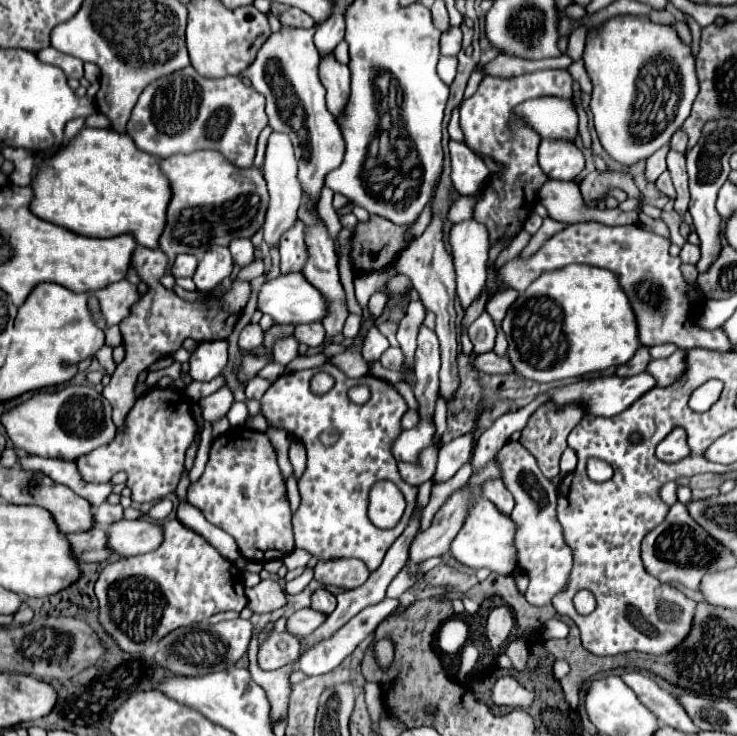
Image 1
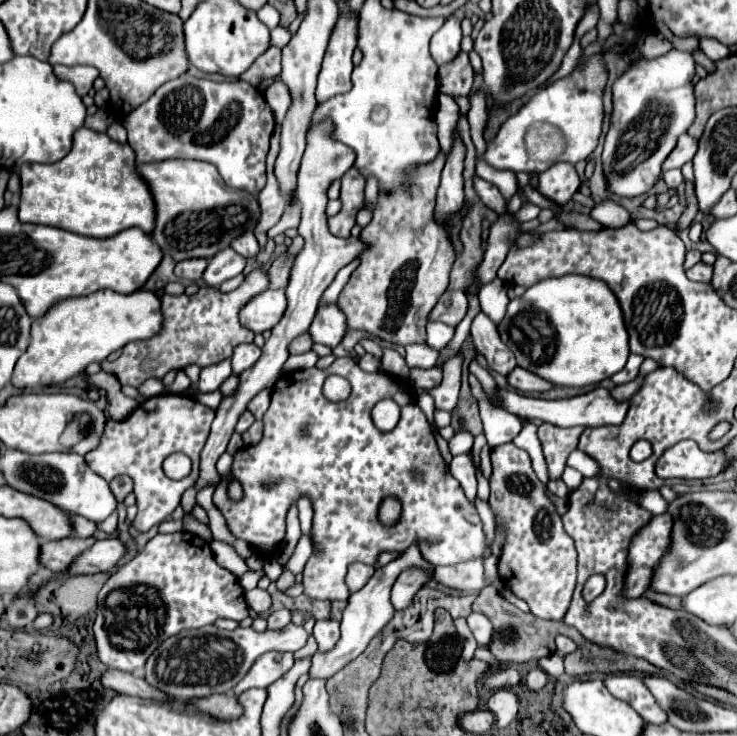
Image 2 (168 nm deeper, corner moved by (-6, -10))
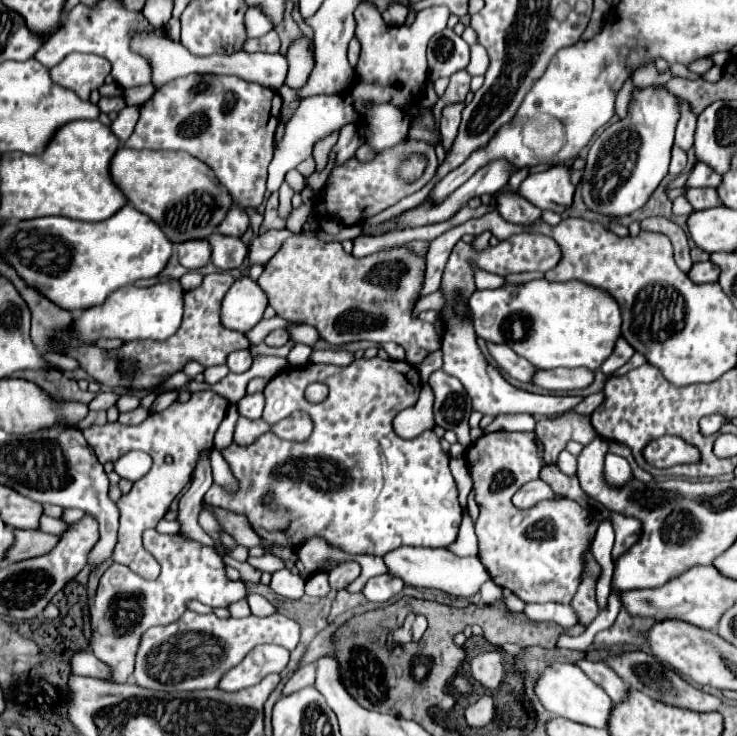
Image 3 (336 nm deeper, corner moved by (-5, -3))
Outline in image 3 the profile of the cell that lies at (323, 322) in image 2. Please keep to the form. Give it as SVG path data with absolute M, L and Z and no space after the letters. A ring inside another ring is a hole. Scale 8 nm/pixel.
M295 325L295 327L287 327L289 339L297 341L297 343L305 343L305 345L315 345L317 341L317 331L313 331L313 327L309 325Z

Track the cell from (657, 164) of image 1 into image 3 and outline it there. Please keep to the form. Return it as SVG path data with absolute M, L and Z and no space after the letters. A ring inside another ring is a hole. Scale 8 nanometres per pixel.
M681 99L681 115L677 121L677 131L675 131L675 145L681 149L689 151L693 147L693 133L695 133L695 123L697 115L691 111L689 103Z

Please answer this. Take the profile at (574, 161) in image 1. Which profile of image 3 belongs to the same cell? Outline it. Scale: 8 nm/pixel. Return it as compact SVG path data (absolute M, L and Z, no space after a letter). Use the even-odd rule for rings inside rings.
M555 165L543 173L531 173L517 195L539 207L541 211L563 213L573 203L575 187L569 181L569 169L565 165Z

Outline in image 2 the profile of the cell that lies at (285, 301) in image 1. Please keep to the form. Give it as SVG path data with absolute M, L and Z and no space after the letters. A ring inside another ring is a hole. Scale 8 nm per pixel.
M266 290L250 300L240 314L242 326L250 328L252 332L272 330L286 312L286 294L284 290Z

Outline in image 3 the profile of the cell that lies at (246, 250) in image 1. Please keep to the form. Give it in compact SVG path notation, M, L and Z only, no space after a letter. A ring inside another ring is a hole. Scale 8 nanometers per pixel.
M231 205L225 219L221 221L221 225L217 227L219 233L225 233L225 235L243 235L249 227L249 217L247 213L237 207L237 205Z

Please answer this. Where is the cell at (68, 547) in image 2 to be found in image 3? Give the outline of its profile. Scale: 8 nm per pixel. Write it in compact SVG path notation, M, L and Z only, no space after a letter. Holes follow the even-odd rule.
M15 529L15 541L9 547L5 561L15 563L15 561L31 559L35 555L45 555L45 551L53 549L53 543L57 543L57 535L49 535L49 533L41 533L41 531Z

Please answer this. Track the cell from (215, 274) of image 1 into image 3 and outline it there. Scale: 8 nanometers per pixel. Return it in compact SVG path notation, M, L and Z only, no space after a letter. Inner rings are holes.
M215 233L213 237L209 237L211 243L211 261L219 267L219 269L237 269L241 267L245 255L247 255L247 247L241 241L241 237L233 237L233 235L221 235Z

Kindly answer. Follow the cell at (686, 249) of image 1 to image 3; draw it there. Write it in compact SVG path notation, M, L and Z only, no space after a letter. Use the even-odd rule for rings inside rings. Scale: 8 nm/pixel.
M703 261L703 263L695 263L689 271L689 279L693 283L715 283L719 277L719 267L713 267L713 263Z

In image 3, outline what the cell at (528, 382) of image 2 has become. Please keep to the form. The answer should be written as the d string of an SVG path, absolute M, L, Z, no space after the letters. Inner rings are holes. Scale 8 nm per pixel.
M577 367L577 369L551 369L551 371L537 371L535 375L535 383L543 389L551 389L551 391L571 391L571 389L585 389L593 383L595 373L585 369L585 367Z

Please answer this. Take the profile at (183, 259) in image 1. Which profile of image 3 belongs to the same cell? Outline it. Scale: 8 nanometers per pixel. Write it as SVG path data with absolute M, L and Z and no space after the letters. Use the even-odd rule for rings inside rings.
M189 239L185 243L177 245L179 263L191 271L203 267L211 259L211 247L207 239Z

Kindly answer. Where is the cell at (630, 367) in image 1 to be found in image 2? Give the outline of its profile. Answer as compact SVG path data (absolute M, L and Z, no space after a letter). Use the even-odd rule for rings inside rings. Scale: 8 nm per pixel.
M630 354L626 366L624 366L618 374L612 376L612 382L614 382L614 384L626 384L626 382L632 382L632 380L638 376L638 370L640 370L640 364L642 364L642 362L644 362L642 356Z

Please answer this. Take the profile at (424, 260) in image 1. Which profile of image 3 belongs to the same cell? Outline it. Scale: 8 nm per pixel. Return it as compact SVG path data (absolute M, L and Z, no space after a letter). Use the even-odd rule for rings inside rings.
M451 103L445 105L441 111L441 137L443 137L443 147L445 151L449 149L449 143L453 143L453 135L457 135L457 127L461 123L461 111L465 103Z

